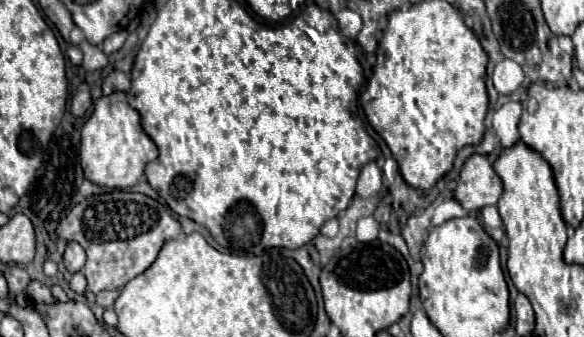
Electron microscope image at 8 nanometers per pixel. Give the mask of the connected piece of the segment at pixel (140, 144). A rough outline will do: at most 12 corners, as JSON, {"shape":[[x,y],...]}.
{"shape":[[125,92],[81,128],[85,178],[135,186],[157,146]]}

